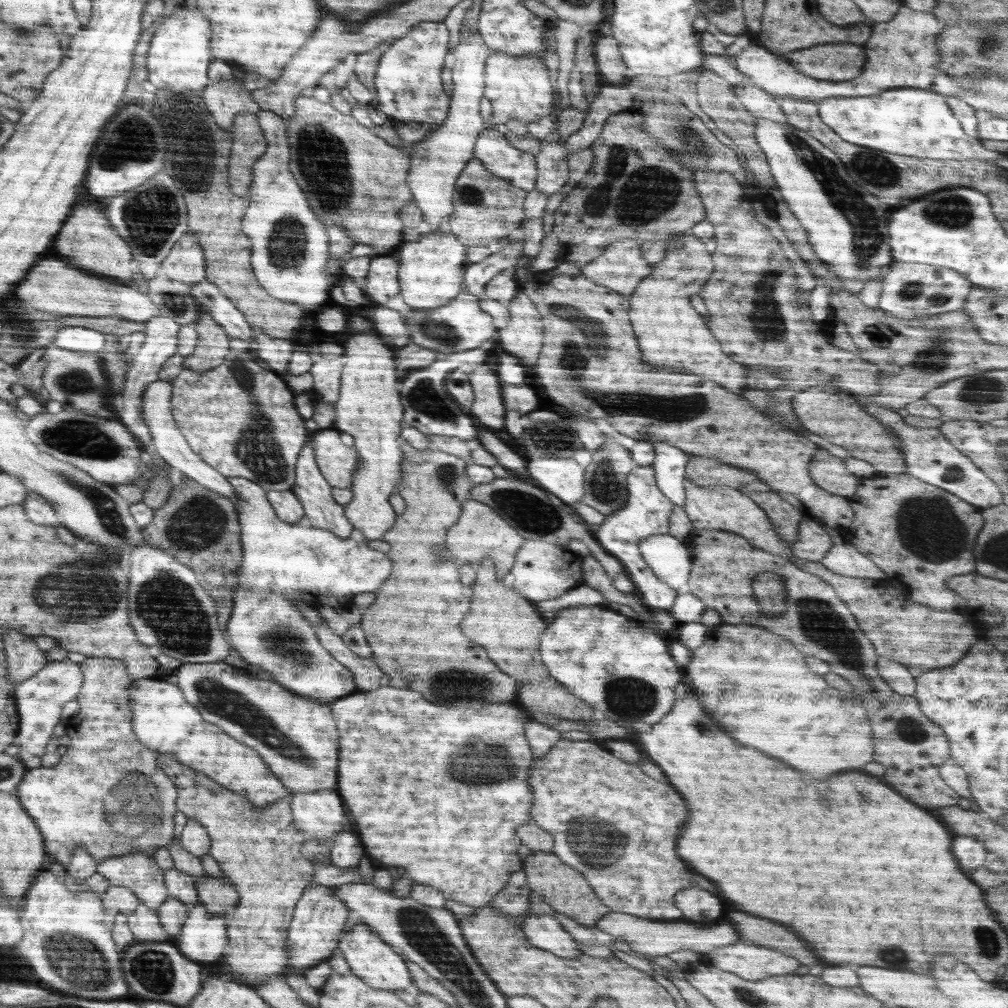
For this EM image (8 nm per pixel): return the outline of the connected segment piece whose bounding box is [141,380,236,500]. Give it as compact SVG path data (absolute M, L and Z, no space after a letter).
M156 380L146 386L146 390L144 390L141 398L142 416L151 436L150 444L146 448L147 453L158 454L174 470L186 474L202 486L217 492L220 496L236 500L234 487L227 481L227 477L220 474L212 466L204 463L193 452L188 441L184 438L180 427L176 424L171 407L172 386L173 383L170 383L170 381Z

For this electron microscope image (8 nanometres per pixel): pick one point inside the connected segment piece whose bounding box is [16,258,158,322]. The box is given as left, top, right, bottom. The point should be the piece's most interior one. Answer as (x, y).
(53, 285)

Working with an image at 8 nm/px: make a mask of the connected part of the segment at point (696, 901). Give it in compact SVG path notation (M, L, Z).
M690 886L676 894L676 906L682 911L682 919L699 925L711 925L722 914L722 902L710 892Z

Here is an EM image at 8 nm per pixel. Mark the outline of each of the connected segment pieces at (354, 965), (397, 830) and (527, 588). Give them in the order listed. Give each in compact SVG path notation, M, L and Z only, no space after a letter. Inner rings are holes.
M367 924L347 925L337 948L342 951L351 973L359 976L369 987L394 992L412 987L411 974L405 960Z
M381 686L371 691L355 691L350 695L343 696L328 704L338 728L340 738L340 764L337 768L338 792L350 814L356 820L359 840L363 844L365 853L373 859L384 864L386 867L398 866L402 864L405 874L414 882L427 884L443 892L445 900L453 900L468 906L481 907L490 902L498 892L500 892L510 880L510 875L523 869L523 860L517 854L516 846L520 842L512 842L512 830L516 826L524 826L532 821L532 791L528 784L527 776L529 768L533 764L533 754L524 734L526 721L532 721L530 715L522 712L516 707L516 703L490 704L488 710L474 712L458 712L454 705L436 706L433 702L428 702L422 698L422 694L412 692L412 689L392 688L392 686Z
M525 539L516 554L516 562L512 568L512 586L518 590L520 596L540 602L540 600L556 598L568 592L570 588L584 584L582 575L582 558L569 551L567 547Z

